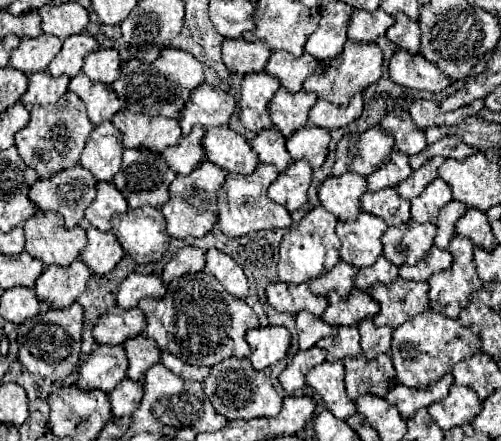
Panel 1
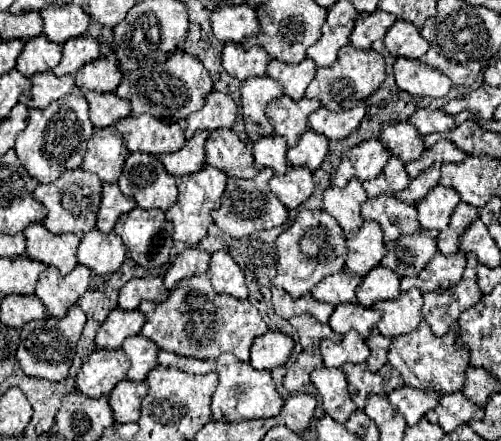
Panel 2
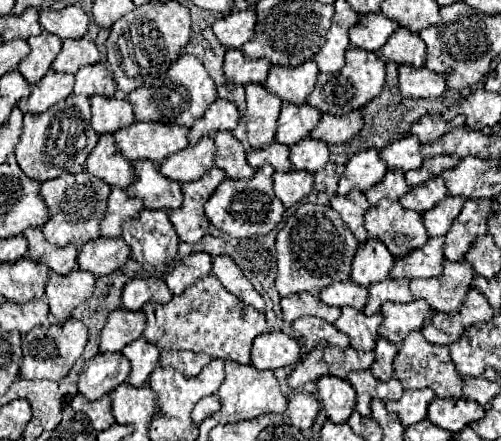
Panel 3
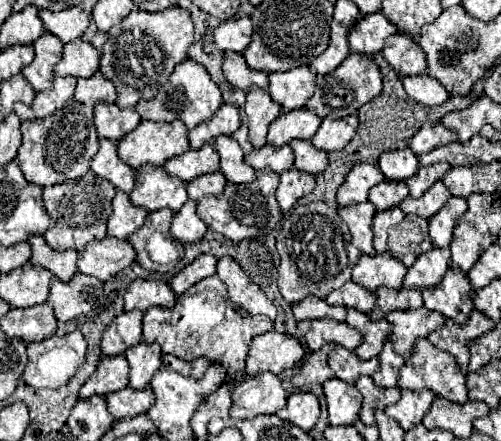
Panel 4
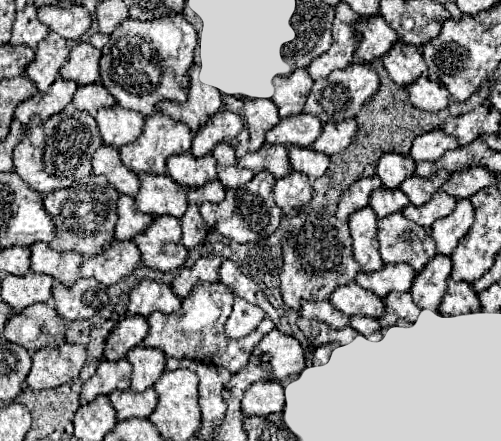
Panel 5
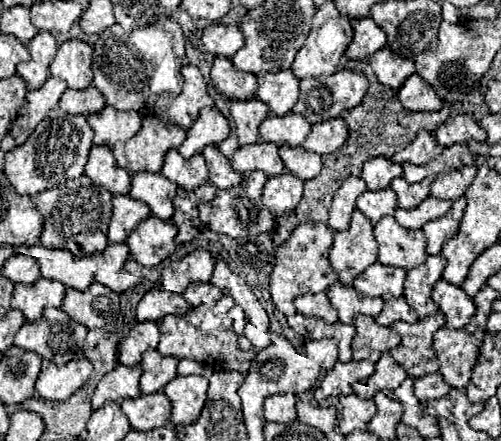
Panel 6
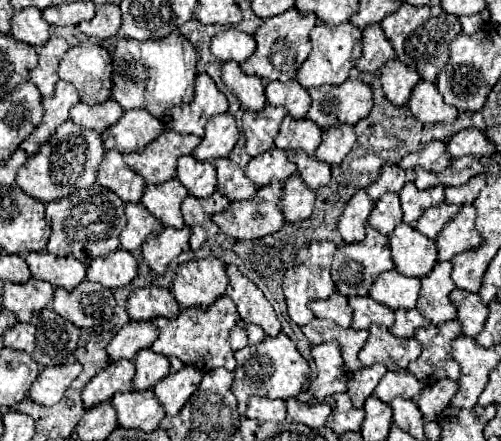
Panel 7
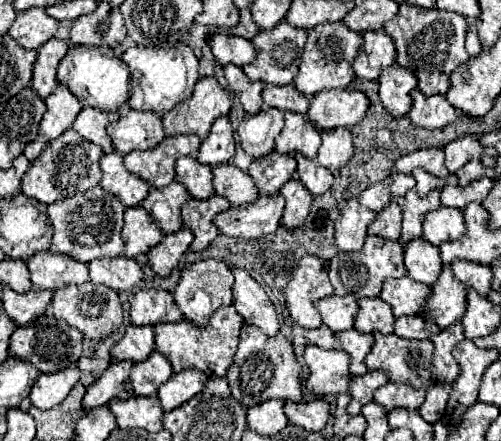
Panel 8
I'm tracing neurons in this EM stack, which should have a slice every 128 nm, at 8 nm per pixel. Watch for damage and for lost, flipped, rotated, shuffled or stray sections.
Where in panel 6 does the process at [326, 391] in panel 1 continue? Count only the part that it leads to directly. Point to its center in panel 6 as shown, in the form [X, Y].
[357, 414]

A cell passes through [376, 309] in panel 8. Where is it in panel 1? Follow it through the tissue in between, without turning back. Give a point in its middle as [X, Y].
[341, 280]

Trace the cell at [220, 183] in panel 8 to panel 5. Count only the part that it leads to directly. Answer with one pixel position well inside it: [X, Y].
[232, 176]

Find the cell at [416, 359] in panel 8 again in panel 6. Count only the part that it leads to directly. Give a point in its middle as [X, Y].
[371, 341]

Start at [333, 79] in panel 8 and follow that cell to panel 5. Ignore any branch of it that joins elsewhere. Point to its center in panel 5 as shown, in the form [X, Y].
[345, 40]

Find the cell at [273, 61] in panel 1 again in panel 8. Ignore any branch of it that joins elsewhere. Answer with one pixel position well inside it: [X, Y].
[285, 98]

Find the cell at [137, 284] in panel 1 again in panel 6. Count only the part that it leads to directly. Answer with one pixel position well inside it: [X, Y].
[157, 304]

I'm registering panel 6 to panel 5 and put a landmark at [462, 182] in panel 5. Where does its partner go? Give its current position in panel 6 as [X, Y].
[451, 178]

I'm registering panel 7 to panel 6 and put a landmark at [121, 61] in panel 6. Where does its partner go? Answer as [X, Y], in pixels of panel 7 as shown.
[132, 65]

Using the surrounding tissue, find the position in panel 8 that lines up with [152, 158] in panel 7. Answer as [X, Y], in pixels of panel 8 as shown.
[152, 158]

